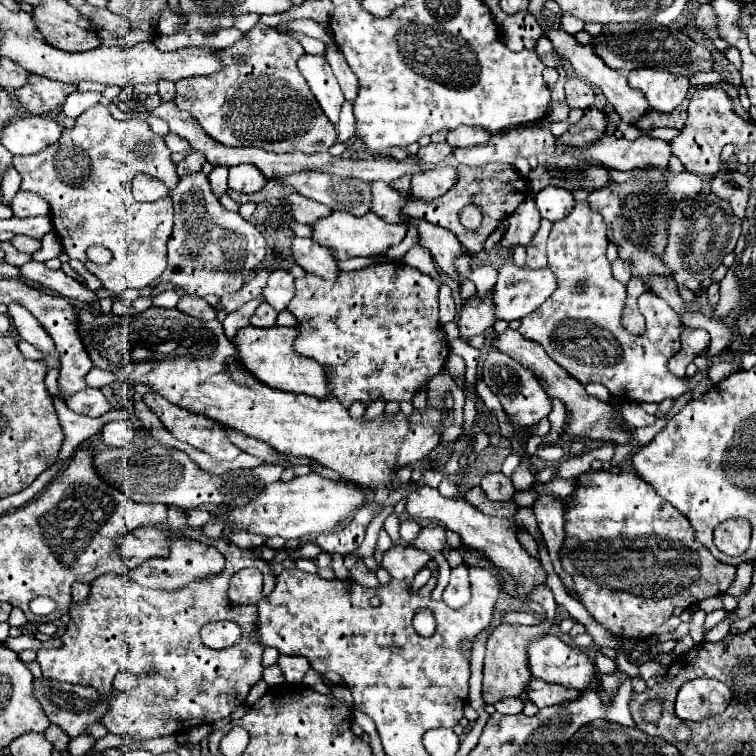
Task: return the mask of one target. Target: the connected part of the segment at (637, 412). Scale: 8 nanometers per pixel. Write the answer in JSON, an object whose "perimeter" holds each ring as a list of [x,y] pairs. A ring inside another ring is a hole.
{"perimeter":[[[623,402],[621,404],[621,414],[623,414],[623,420],[633,426],[633,428],[641,428],[641,426],[651,426],[655,424],[657,416],[653,414],[647,414],[643,412],[643,408],[637,404],[637,402]]]}

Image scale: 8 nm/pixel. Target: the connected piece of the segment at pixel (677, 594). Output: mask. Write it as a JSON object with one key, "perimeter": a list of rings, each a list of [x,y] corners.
{"perimeter":[[[589,470],[589,472],[583,472],[577,476],[577,486],[571,494],[571,500],[567,504],[567,512],[565,512],[565,540],[563,540],[563,546],[561,546],[561,566],[563,570],[573,578],[573,590],[577,592],[581,604],[589,610],[589,614],[599,622],[603,624],[613,636],[617,638],[625,638],[625,640],[645,640],[645,638],[651,638],[655,636],[657,628],[669,620],[669,616],[673,614],[675,608],[689,608],[691,604],[697,604],[705,598],[711,598],[711,596],[719,596],[719,594],[725,594],[729,584],[735,580],[735,568],[733,566],[727,566],[715,558],[711,558],[711,552],[707,552],[703,546],[697,546],[695,538],[693,538],[693,530],[691,530],[691,524],[687,522],[687,518],[683,518],[683,514],[679,510],[675,510],[667,500],[663,500],[661,496],[655,494],[655,490],[651,488],[651,484],[647,484],[641,476],[637,476],[635,472],[605,472],[605,470]]]}

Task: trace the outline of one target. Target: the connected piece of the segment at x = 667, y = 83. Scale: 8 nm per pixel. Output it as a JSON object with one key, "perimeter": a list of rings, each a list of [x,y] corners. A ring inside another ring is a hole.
{"perimeter":[[[639,68],[633,70],[627,78],[631,88],[641,90],[651,108],[657,112],[671,112],[675,110],[687,96],[691,88],[687,76],[671,74],[669,70],[655,70],[655,68]]]}

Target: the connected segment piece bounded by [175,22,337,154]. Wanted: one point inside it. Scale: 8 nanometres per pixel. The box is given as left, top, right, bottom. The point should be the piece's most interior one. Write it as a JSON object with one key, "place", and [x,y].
{"place":[259,98]}

